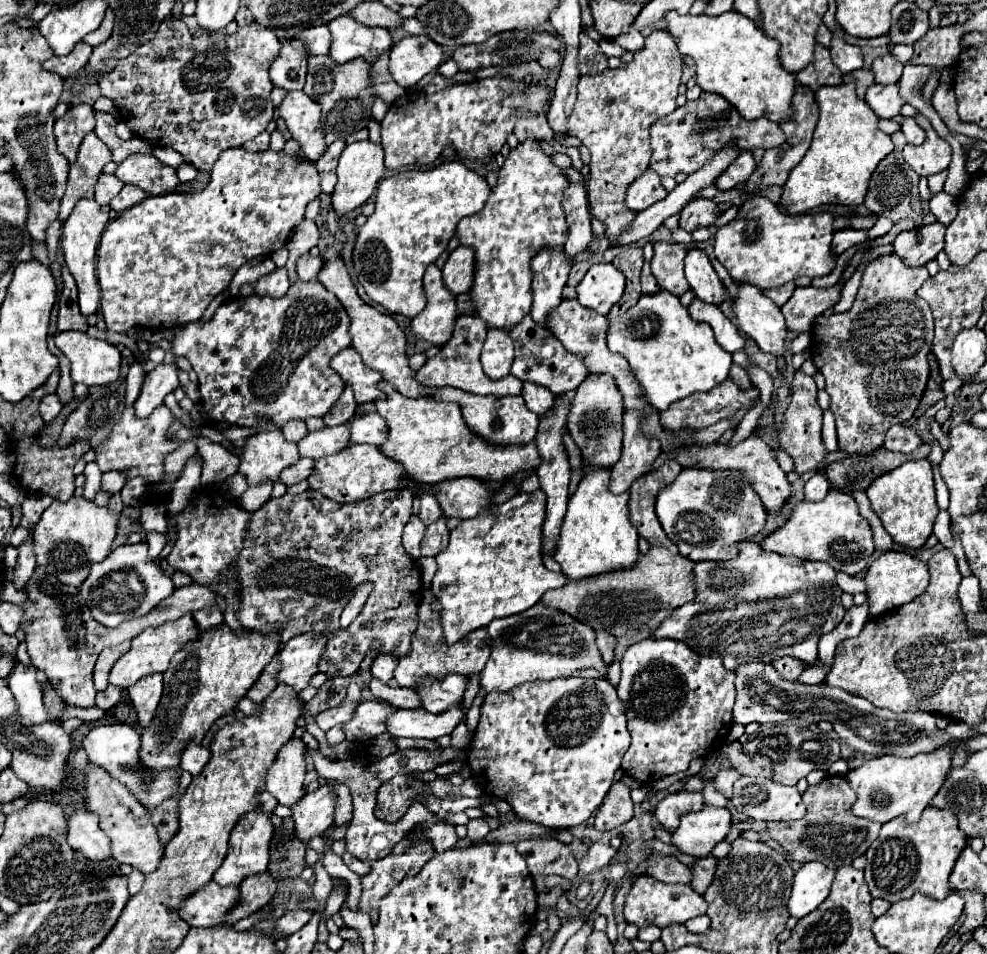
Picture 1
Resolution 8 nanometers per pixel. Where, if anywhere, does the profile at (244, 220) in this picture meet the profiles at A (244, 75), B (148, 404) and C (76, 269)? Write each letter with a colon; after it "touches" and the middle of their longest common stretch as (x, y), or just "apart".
A: touches (221, 152)
B: apart
C: touches (96, 264)

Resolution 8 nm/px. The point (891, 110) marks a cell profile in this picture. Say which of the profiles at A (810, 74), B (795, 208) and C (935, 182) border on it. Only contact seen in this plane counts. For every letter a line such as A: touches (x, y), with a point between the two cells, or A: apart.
A: apart
B: touches (871, 108)
C: apart

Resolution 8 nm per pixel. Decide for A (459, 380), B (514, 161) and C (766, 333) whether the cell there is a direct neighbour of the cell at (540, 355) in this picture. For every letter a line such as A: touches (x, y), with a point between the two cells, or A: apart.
A: touches (517, 377)
B: touches (517, 323)
C: apart

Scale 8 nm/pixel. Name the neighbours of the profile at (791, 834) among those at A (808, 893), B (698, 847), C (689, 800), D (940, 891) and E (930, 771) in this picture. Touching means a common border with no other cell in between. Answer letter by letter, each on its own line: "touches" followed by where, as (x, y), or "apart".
A: touches (823, 863)
B: apart
C: apart
D: touches (874, 840)
E: touches (855, 803)

